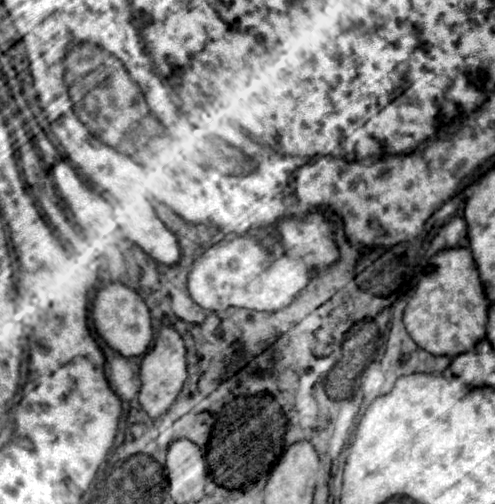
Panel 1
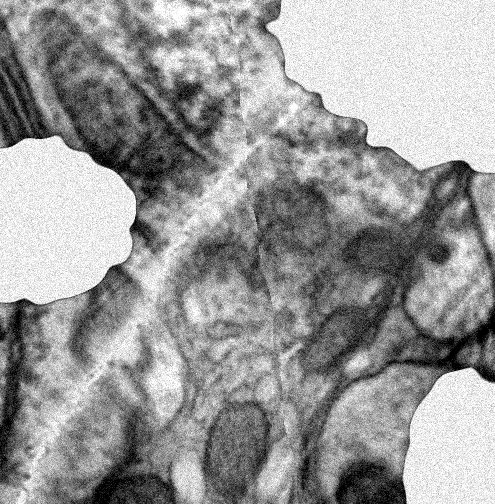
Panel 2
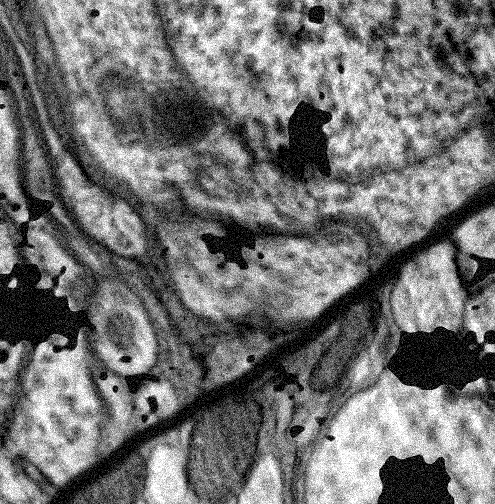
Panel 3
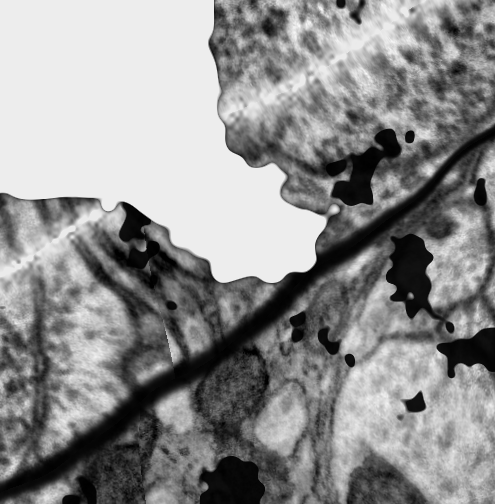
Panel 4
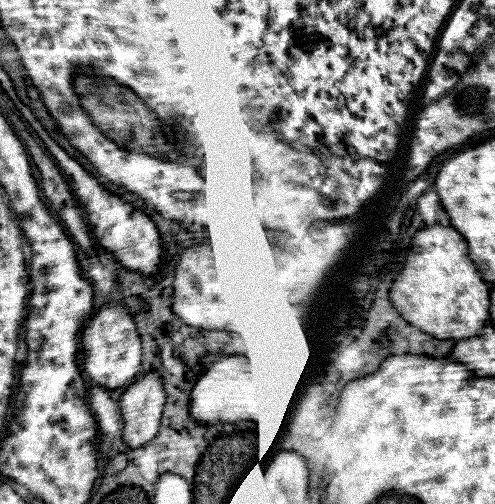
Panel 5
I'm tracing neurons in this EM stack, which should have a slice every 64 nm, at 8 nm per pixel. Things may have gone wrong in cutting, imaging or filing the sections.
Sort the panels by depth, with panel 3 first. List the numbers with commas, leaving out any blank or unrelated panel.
3, 5, 1, 2, 4

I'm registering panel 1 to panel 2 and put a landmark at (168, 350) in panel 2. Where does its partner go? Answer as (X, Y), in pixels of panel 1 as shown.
(175, 336)

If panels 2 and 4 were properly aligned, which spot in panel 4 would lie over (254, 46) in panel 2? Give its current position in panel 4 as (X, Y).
(246, 22)

